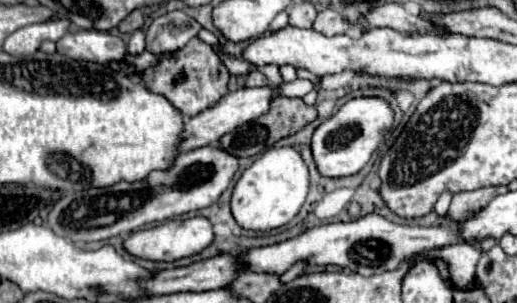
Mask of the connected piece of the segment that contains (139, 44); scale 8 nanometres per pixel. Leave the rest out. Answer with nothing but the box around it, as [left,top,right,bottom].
[127,29,145,55]

